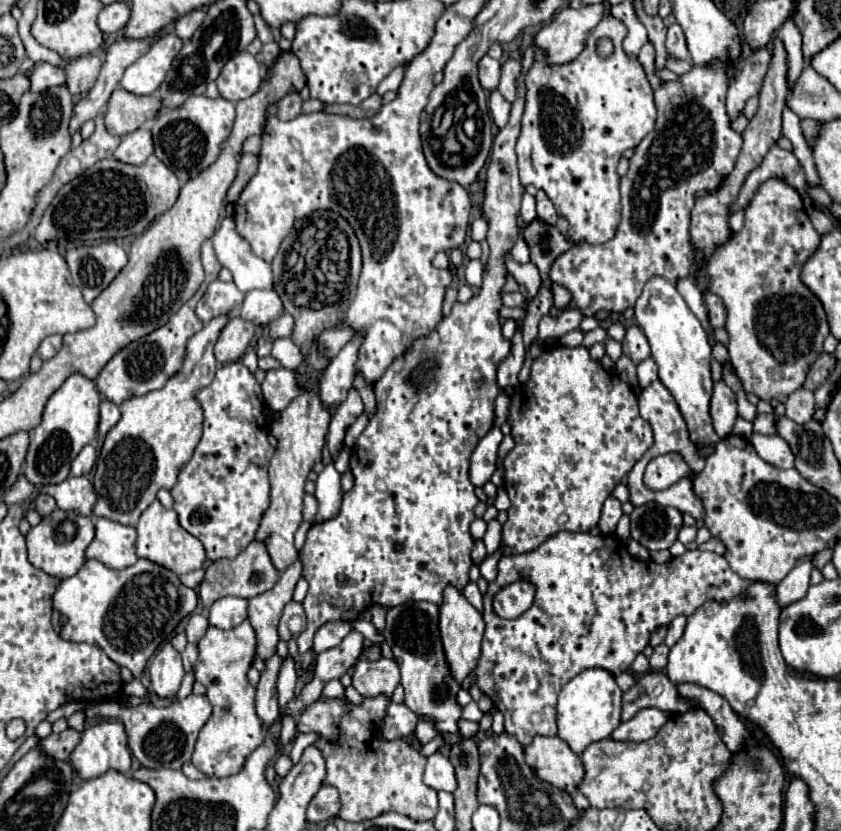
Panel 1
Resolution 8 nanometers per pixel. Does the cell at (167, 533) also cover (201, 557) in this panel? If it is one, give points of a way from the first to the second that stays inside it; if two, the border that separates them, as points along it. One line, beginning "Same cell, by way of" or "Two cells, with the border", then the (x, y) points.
Same cell, by way of (167, 544)

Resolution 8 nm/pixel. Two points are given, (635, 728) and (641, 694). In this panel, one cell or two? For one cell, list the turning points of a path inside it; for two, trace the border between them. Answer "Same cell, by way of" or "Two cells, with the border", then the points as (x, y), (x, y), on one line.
Two cells, with the border (622, 721), (626, 722), (627, 720), (634, 718), (635, 714), (639, 713), (639, 710), (644, 709), (664, 710), (665, 712), (670, 713), (670, 715)

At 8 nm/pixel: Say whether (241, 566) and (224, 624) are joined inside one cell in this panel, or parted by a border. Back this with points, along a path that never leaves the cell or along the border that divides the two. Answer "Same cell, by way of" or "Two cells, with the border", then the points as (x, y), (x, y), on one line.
Two cells, with the border (206, 612), (211, 609), (211, 606), (216, 601), (225, 596), (238, 596), (249, 599)

